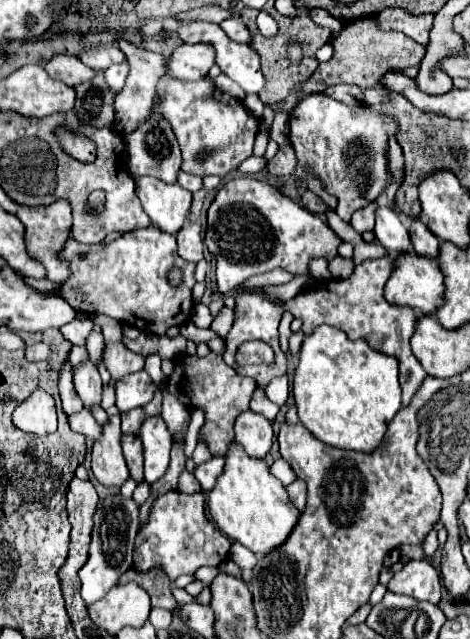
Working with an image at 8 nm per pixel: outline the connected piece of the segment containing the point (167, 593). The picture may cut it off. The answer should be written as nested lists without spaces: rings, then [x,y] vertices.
[[[155,567],[151,571],[135,571],[135,569],[129,569],[119,579],[119,583],[127,583],[127,581],[139,583],[149,593],[153,607],[175,609],[175,597],[171,593],[173,581],[167,579],[167,575],[165,575],[165,571],[161,567]]]

